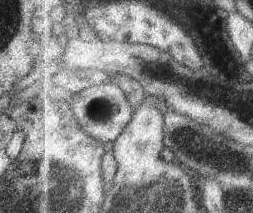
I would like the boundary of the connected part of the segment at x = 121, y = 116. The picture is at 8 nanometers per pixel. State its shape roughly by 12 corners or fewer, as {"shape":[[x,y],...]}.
{"shape":[[119,84],[71,100],[81,126],[115,143],[135,120]]}

